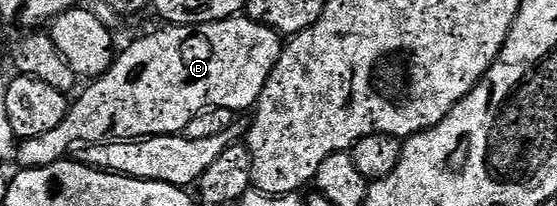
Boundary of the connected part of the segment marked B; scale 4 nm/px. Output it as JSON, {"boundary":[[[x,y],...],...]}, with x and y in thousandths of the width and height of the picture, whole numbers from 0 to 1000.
{"boundary":[[[417,83],[399,112],[361,112],[354,131],[300,121],[291,141],[294,150],[278,150],[232,214],[223,248],[219,233],[197,340],[158,398],[149,466],[122,515],[117,587],[110,587],[102,626],[81,646],[81,665],[39,680],[31,714],[32,806],[41,820],[86,811],[115,767],[126,714],[144,704],[269,675],[273,655],[320,655],[334,641],[339,587],[372,519],[395,519],[424,549],[449,519],[452,534],[512,252],[510,175],[449,83]]]}

